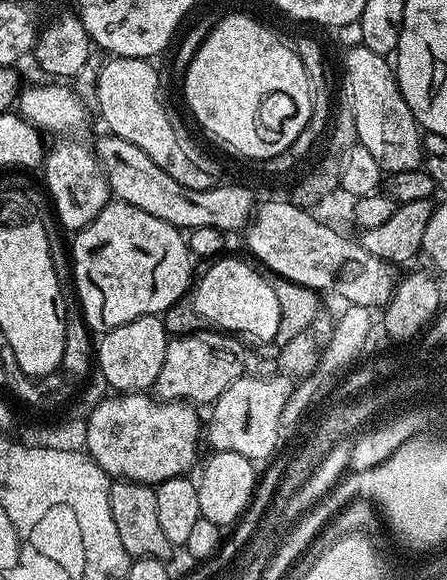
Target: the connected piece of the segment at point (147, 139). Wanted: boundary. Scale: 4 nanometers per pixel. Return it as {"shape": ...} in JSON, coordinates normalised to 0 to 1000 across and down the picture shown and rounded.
{"shape":[[[248,98],[228,116],[217,116],[215,133],[206,143],[210,169],[219,174],[219,190],[228,195],[228,210],[246,231],[268,234],[268,241],[286,241],[286,248],[304,248],[313,262],[324,262],[340,274],[349,290],[360,290],[394,310],[394,317],[412,317],[412,324],[463,328],[483,314],[436,291],[434,281],[398,259],[389,233],[391,214],[380,212],[371,190],[362,184],[362,162],[353,157],[353,121],[342,105],[322,100]]]}

